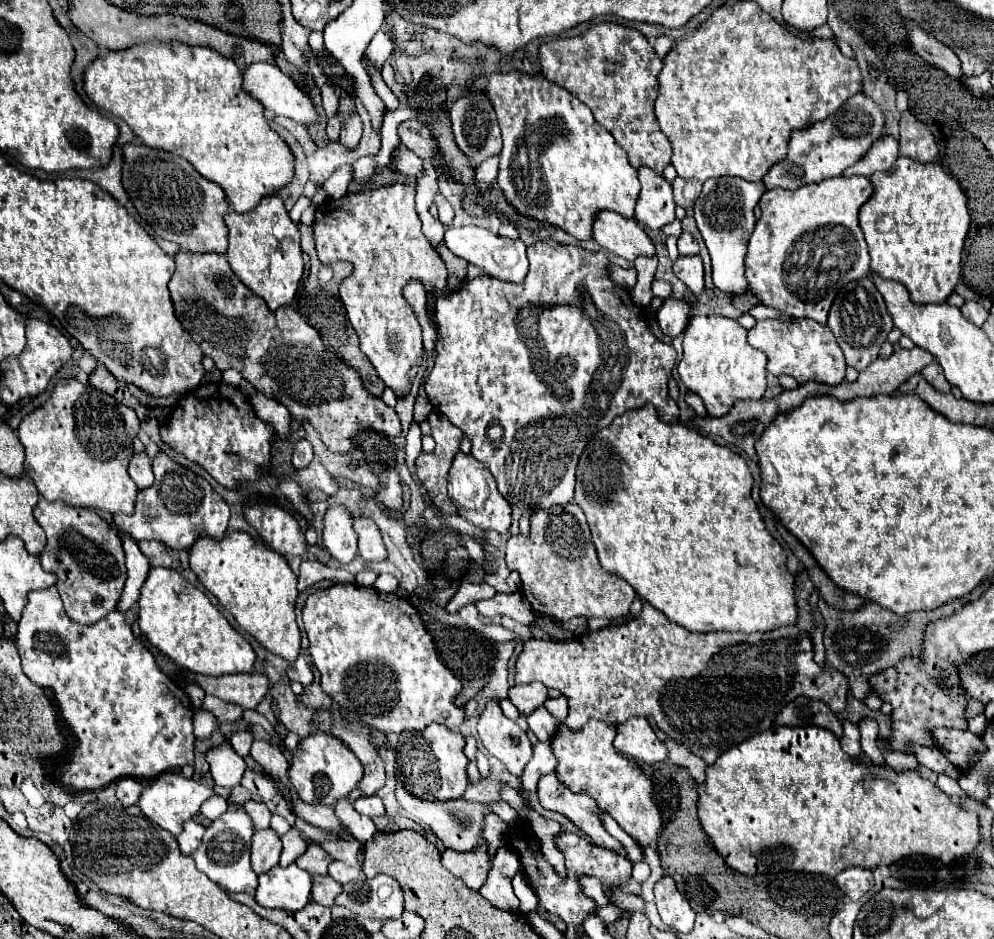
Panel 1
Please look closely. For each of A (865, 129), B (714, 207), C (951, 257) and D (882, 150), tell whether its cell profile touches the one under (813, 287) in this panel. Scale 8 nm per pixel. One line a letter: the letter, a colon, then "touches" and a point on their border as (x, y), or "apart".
A: touches (804, 184)
B: touches (745, 255)
C: touches (861, 227)
D: touches (855, 175)

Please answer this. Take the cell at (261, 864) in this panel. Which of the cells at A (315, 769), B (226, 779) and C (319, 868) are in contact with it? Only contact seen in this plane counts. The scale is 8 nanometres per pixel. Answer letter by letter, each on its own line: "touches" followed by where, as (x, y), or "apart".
A: apart
B: apart
C: apart

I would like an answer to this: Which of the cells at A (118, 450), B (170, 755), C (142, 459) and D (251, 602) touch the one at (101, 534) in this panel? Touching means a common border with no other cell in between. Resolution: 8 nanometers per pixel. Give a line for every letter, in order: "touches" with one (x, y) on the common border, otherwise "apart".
A: touches (67, 504)
B: touches (74, 620)
C: apart
D: apart

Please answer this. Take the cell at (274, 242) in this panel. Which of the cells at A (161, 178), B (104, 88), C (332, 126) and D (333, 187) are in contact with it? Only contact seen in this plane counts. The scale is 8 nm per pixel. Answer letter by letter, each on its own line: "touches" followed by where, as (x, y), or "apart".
A: touches (227, 230)
B: touches (255, 205)
C: apart
D: apart

